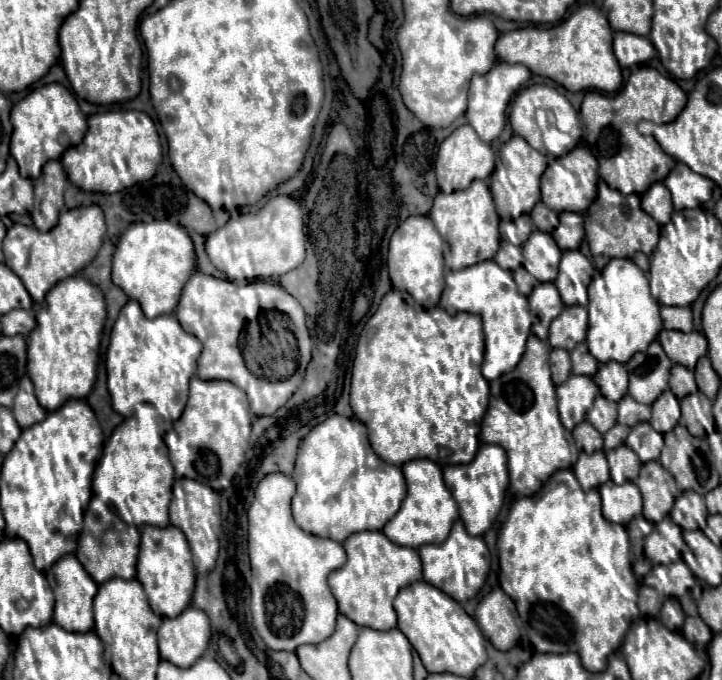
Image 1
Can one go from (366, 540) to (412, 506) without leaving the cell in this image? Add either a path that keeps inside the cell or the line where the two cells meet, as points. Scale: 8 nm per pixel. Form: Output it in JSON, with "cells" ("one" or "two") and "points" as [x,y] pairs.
{"cells":"two","points":[[382,531],[391,541],[394,541],[397,545],[418,549]]}

